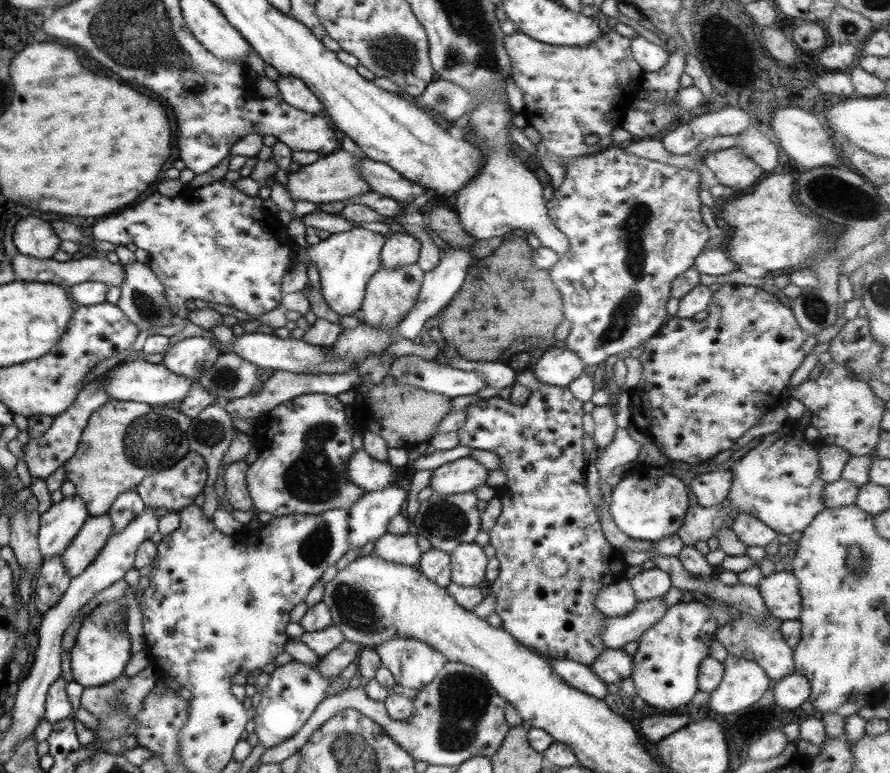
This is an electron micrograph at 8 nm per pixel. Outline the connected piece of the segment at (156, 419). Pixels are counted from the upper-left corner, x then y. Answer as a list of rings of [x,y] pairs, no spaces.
[[[109,400],[91,412],[75,454],[62,467],[66,480],[75,486],[75,495],[87,507],[88,516],[101,516],[117,496],[134,491],[142,478],[170,467],[187,451],[195,452],[206,465],[201,510],[210,519],[218,506],[213,488],[217,468],[236,432],[220,404],[207,406],[198,416],[187,419],[179,410],[165,406]]]

